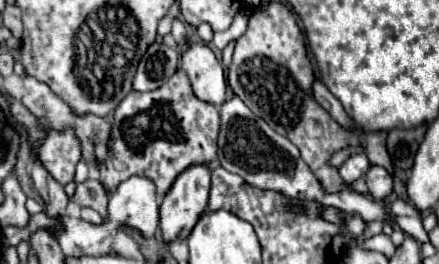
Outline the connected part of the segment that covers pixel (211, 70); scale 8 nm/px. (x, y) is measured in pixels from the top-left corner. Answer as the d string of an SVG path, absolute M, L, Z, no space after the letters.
M192 43L182 53L182 69L188 73L194 95L206 103L222 105L226 99L226 75L216 53L206 43Z

